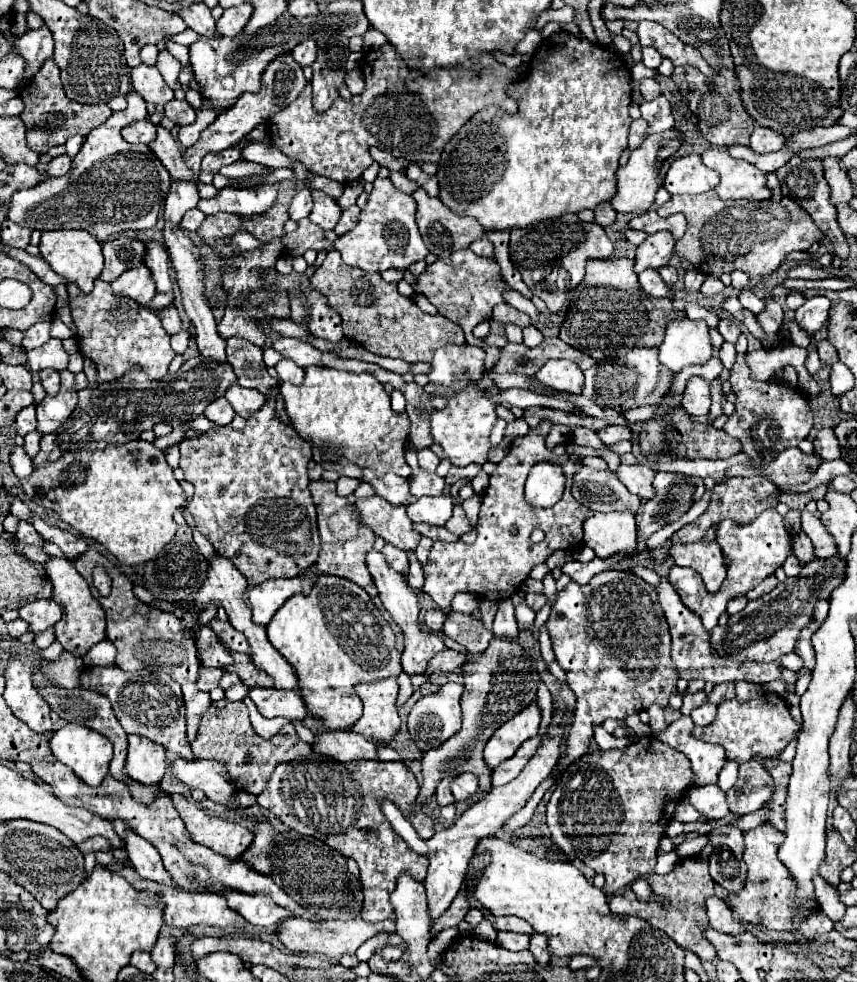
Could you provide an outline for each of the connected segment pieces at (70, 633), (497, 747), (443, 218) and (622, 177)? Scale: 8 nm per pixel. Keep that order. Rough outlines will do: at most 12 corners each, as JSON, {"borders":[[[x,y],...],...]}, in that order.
{"borders":[[[73,561],[43,567],[61,605],[57,641],[85,657],[105,637],[105,611]],[[533,703],[501,725],[485,745],[495,769],[537,735],[541,711]],[[417,189],[417,225],[437,257],[469,249],[485,229]],[[677,129],[647,137],[617,169],[617,213],[645,213],[659,189],[657,151]]]}

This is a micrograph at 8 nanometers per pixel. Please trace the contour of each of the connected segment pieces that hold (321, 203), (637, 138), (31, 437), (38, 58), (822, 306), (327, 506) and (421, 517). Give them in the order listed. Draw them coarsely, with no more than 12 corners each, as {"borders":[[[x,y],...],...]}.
{"borders":[[[313,191],[309,219],[323,229],[335,229],[339,205],[323,191]],[[643,119],[633,121],[629,143],[641,143],[647,125]],[[31,432],[24,437],[23,446],[31,459],[40,450],[42,434]],[[47,27],[27,31],[17,49],[27,63],[21,91],[53,57],[53,35]],[[807,299],[795,311],[801,329],[817,333],[827,323],[831,301]],[[311,481],[309,491],[317,507],[319,525],[329,515],[349,507],[347,497],[335,493],[335,483]],[[451,495],[421,497],[407,505],[411,521],[445,525]]]}

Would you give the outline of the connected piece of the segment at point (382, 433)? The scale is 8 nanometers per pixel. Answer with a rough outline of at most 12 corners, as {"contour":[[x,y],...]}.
{"contour":[[369,373],[281,383],[323,469],[409,477],[411,421]]}

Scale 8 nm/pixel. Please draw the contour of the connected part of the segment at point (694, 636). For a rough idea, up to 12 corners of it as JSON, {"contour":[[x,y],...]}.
{"contour":[[661,579],[679,677],[691,681],[781,679],[779,663],[753,663],[713,653],[701,619]]}

